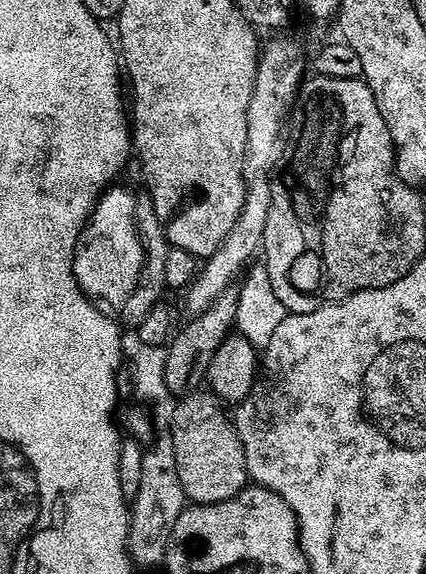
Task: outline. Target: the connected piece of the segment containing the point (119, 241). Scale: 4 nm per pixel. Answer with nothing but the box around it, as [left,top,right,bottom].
[73,186,144,308]

